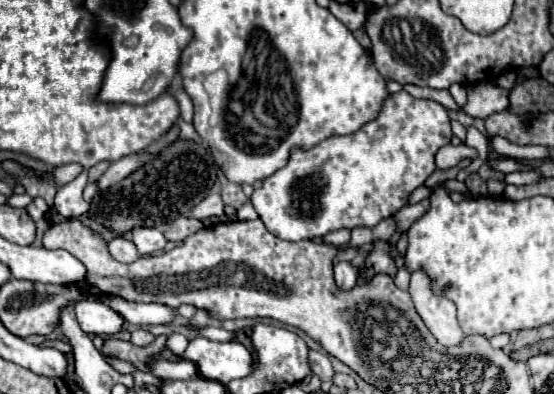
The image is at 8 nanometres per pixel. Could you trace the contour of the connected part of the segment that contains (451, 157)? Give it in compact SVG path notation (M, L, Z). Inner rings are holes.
M443 145L437 155L435 155L435 163L437 163L437 169L441 171L447 171L451 167L455 167L459 161L463 159L477 159L477 151L473 147L467 147L467 145Z

